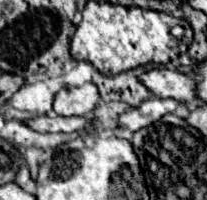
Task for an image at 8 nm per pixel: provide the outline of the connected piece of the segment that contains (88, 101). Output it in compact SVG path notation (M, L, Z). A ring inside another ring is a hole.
M93 83L81 87L63 87L53 99L53 111L57 115L87 115L99 103L99 91Z

